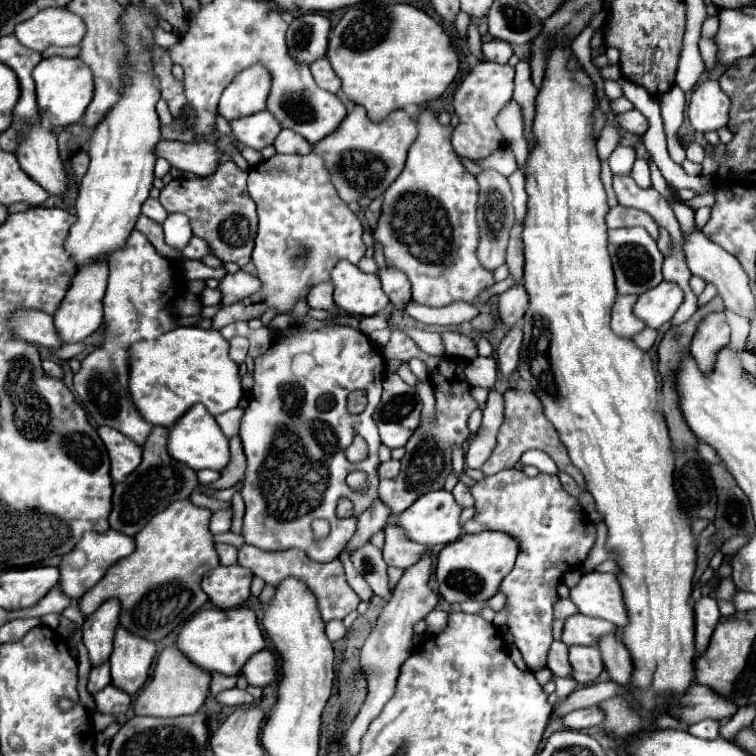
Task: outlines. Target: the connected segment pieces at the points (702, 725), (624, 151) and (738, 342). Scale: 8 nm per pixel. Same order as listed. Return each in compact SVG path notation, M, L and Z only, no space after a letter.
M705 719L705 721L691 725L689 733L695 737L701 737L701 739L715 739L715 737L719 737L719 723L715 719Z
M617 147L609 157L609 167L613 175L625 175L631 171L635 161L635 149L633 147Z
M725 311L725 313L727 313L727 321L731 325L731 345L743 349L745 339L749 335L749 325L747 325L747 321L743 317L739 317L735 313L729 313L729 311Z

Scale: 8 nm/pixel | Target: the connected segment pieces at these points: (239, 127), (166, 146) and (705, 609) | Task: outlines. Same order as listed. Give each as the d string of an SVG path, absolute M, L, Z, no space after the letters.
M261 111L249 117L239 117L235 121L229 123L233 137L251 147L251 149L263 149L267 145L271 145L275 141L275 137L281 131L279 121L275 121L275 117L269 111Z
M159 141L155 149L157 157L165 157L171 167L189 171L197 177L209 177L221 165L223 149L209 141L181 143L181 141Z
M703 595L699 601L693 603L693 613L695 613L695 649L697 653L703 653L721 617L717 601L709 595Z

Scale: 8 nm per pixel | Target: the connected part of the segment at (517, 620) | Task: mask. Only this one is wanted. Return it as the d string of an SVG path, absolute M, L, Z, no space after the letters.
M519 469L499 471L471 487L477 513L463 525L465 533L501 531L519 543L513 571L503 579L499 591L507 597L507 629L529 671L547 667L547 653L553 641L553 605L559 601L557 587L571 567L579 567L595 545L595 525L583 513L573 495L563 491L557 475L525 477Z

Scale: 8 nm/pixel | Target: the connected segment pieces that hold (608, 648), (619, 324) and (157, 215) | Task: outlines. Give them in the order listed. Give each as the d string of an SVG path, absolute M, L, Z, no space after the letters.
M605 635L599 641L599 649L601 649L603 665L605 665L611 681L615 681L619 685L627 685L631 681L631 673L633 673L633 659L631 659L629 649L625 645L621 645L615 635Z
M617 295L615 303L611 307L611 329L621 335L621 337L633 337L635 333L639 333L641 329L645 329L643 321L639 321L639 317L633 315L633 305L635 305L637 297L635 295Z
M147 199L147 201L143 203L141 213L147 215L149 219L153 219L153 221L165 221L165 219L167 219L167 211L163 209L163 205L161 205L157 199Z

